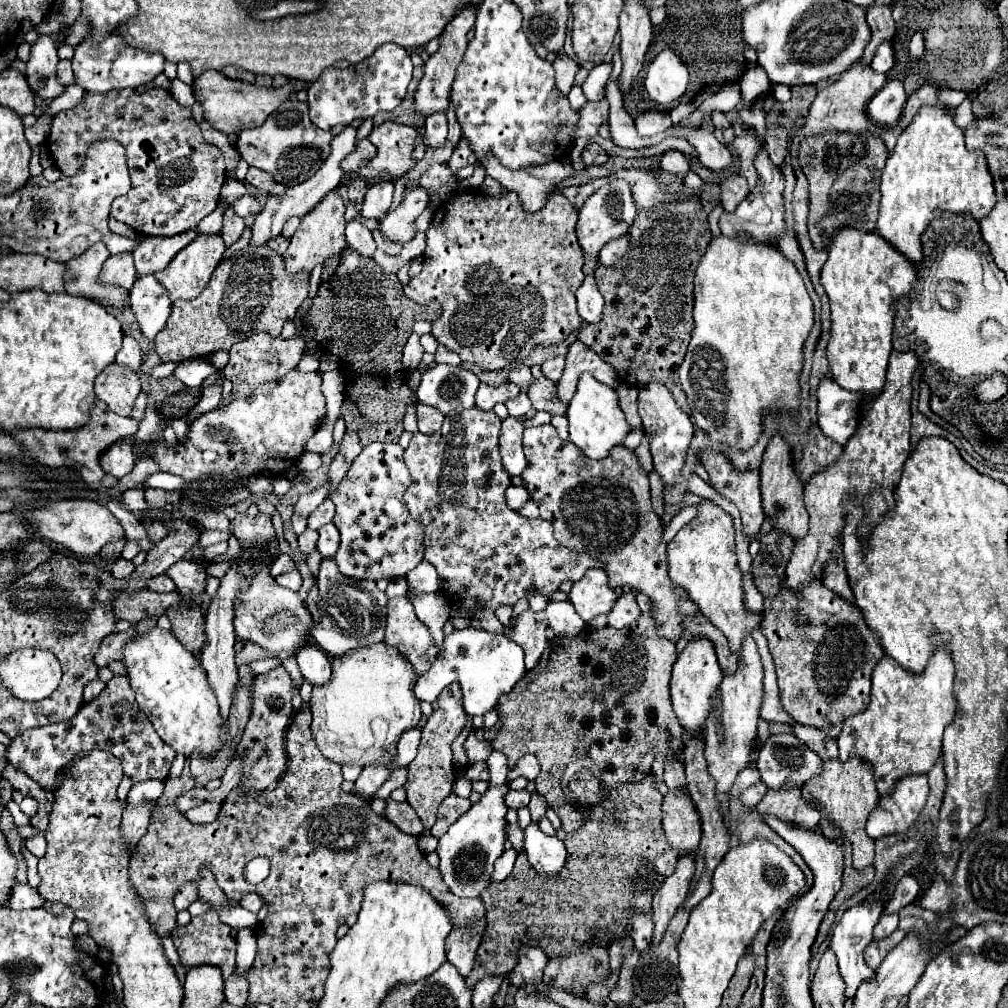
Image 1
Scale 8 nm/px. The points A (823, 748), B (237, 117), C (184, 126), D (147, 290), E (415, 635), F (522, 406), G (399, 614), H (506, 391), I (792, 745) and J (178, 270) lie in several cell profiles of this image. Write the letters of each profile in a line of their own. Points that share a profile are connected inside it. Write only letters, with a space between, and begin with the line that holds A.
A
B
C
D
E G
F
H
I
J

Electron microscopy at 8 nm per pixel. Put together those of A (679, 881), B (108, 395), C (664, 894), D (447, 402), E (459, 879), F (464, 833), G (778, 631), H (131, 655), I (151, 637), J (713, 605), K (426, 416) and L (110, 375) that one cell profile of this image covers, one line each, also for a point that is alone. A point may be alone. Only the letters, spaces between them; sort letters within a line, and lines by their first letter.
A C
B L
D
E F
G
H I
J
K

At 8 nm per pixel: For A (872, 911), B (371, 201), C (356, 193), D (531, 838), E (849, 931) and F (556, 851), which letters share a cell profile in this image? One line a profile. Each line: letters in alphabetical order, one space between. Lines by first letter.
A E
B
C
D F

